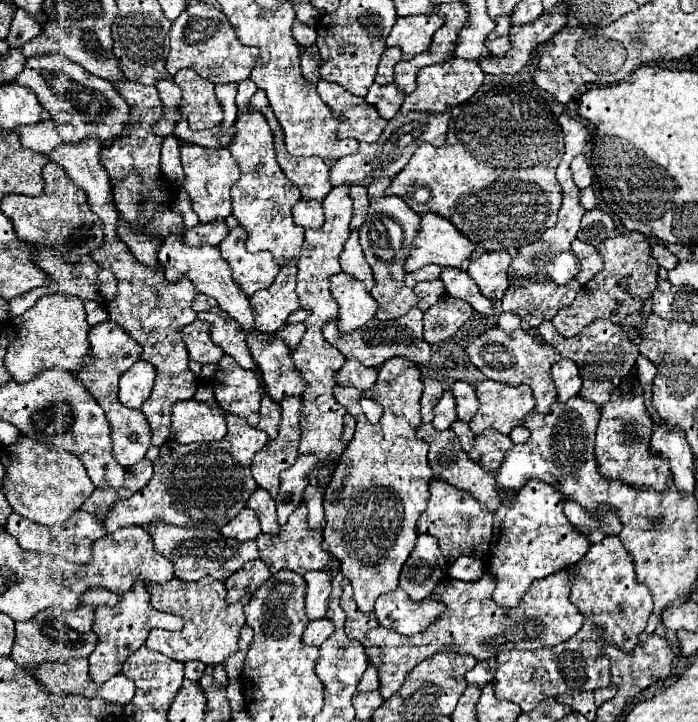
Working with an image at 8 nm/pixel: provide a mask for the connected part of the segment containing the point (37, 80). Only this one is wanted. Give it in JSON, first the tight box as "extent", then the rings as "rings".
{"extent":[16,53,132,147],"rings":[[[62,53],[28,59],[16,81],[36,93],[42,107],[48,109],[48,113],[58,121],[60,135],[66,143],[96,137],[104,147],[112,141],[112,137],[120,137],[120,133],[128,131],[128,117],[132,115],[128,101],[116,93],[116,87],[110,81],[92,77],[84,67],[68,61],[68,57],[62,57]]]}

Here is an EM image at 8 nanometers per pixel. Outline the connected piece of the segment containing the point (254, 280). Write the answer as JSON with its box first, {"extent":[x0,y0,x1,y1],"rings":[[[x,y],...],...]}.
{"extent":[220,227,280,297],"rings":[[[234,227],[226,239],[220,243],[222,259],[228,261],[232,269],[234,281],[242,287],[242,291],[252,297],[254,291],[266,289],[280,267],[276,265],[272,253],[260,251],[260,253],[250,253],[244,245],[246,241],[246,231],[242,227]]]}

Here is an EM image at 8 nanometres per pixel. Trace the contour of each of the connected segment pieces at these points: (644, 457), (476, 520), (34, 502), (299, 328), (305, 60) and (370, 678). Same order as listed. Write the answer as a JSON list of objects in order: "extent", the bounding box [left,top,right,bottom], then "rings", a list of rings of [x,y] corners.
[{"extent":[596,377,670,493],"rings":[[[636,377],[620,383],[612,393],[610,401],[602,407],[602,417],[596,429],[596,461],[598,471],[606,479],[618,479],[634,489],[654,489],[658,493],[668,491],[670,465],[662,457],[656,457],[648,451],[652,435],[652,419],[644,407],[642,387]]]},{"extent":[418,481,494,563],"rings":[[[430,481],[430,501],[426,511],[418,519],[418,531],[430,533],[438,539],[442,555],[448,563],[454,563],[460,555],[468,555],[480,561],[488,559],[490,539],[492,539],[492,519],[494,513],[484,509],[470,493],[464,493],[444,481]]]},{"extent":[2,435,96,525],"rings":[[[24,435],[18,443],[4,447],[2,463],[6,467],[2,491],[8,503],[18,515],[42,525],[64,523],[96,489],[76,453],[36,443]]]},{"extent":[276,323,306,349],"rings":[[[298,323],[298,325],[284,325],[276,335],[282,337],[288,343],[290,349],[296,349],[296,345],[300,343],[300,337],[304,335],[304,331],[306,331],[304,323]]]},{"extent":[300,47,320,83],"rings":[[[306,47],[300,55],[302,59],[302,75],[310,81],[316,83],[320,79],[320,55],[318,55],[318,47]]]},{"extent":[358,663,378,691],"rings":[[[368,663],[358,691],[372,691],[372,689],[378,689],[378,673],[376,673],[376,667],[372,663]]]}]

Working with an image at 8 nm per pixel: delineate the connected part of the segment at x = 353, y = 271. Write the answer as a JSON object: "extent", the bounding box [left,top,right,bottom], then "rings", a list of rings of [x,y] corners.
{"extent":[340,231,374,291],"rings":[[[358,231],[350,233],[350,239],[344,245],[344,251],[340,255],[340,265],[342,271],[356,277],[358,281],[362,281],[366,285],[366,289],[370,291],[374,285],[374,277],[372,277],[372,269],[366,263],[366,257],[362,253],[362,247],[358,243]]]}

